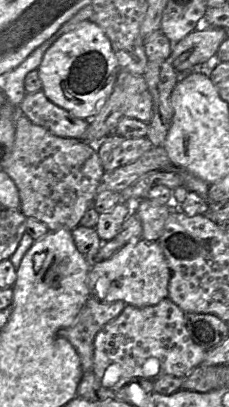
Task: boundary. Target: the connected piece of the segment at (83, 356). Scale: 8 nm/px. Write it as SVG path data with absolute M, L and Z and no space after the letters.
M90 296L72 325L66 329L66 338L77 351L84 373L92 372L96 334L115 319L126 305L123 301L101 302Z

